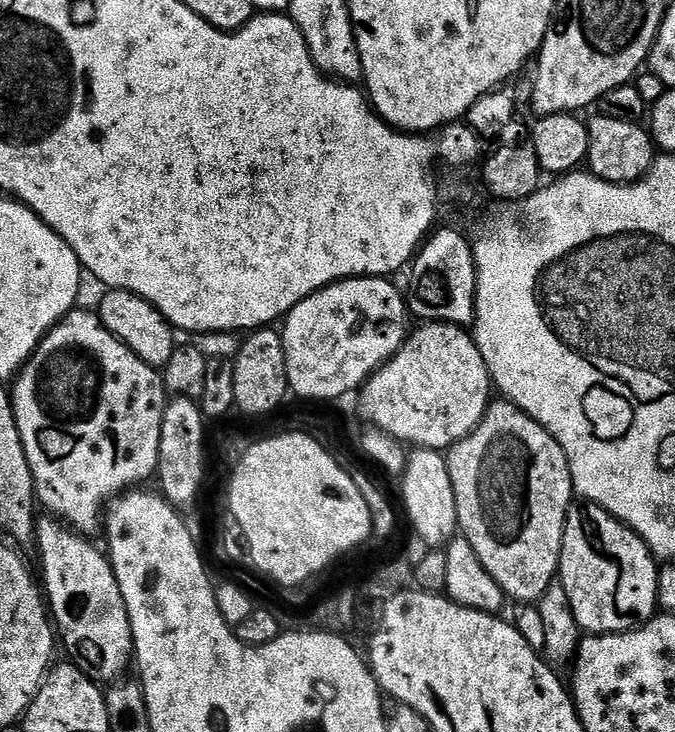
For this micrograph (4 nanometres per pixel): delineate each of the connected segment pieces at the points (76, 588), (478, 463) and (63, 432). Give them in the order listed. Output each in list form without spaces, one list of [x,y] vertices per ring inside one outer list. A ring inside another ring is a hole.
[[[44,514],[36,521],[34,541],[40,547],[44,567],[42,588],[50,615],[58,629],[62,648],[97,682],[112,682],[134,656],[132,623],[122,598],[112,562],[84,536],[71,532],[55,515]]]
[[[500,398],[489,403],[488,412],[481,418],[479,426],[469,436],[462,438],[457,444],[447,449],[446,459],[450,470],[450,482],[454,486],[456,522],[459,531],[470,542],[470,546],[474,546],[474,554],[478,554],[478,562],[482,562],[482,566],[486,566],[486,574],[490,574],[490,578],[494,578],[494,582],[498,582],[498,586],[504,592],[505,597],[512,599],[513,596],[516,600],[524,600],[520,602],[540,602],[536,600],[542,599],[543,596],[545,599],[549,595],[552,585],[557,583],[558,580],[564,527],[566,526],[568,512],[572,509],[574,503],[570,466],[560,443],[542,425],[534,422],[534,418],[530,418],[524,413],[519,406],[513,404],[511,400]]]
[[[73,310],[64,317],[60,323],[56,324],[45,332],[44,340],[36,348],[35,352],[40,355],[40,362],[50,364],[50,374],[42,374],[44,382],[48,382],[48,390],[52,390],[54,398],[56,392],[60,392],[60,404],[58,404],[58,416],[56,416],[56,424],[54,430],[50,430],[48,434],[48,450],[46,450],[46,464],[42,468],[42,482],[44,488],[36,488],[36,498],[41,505],[44,504],[49,513],[55,514],[57,517],[63,518],[65,521],[72,520],[92,520],[96,515],[101,515],[102,509],[117,494],[123,493],[125,490],[131,489],[139,480],[144,480],[147,476],[155,477],[160,467],[160,439],[162,438],[162,418],[164,417],[164,409],[166,407],[166,389],[161,373],[157,369],[150,367],[146,362],[142,362],[142,358],[138,358],[138,354],[134,354],[123,344],[121,340],[114,334],[110,334],[110,330],[106,330],[106,326],[101,322],[99,315],[92,310]]]

